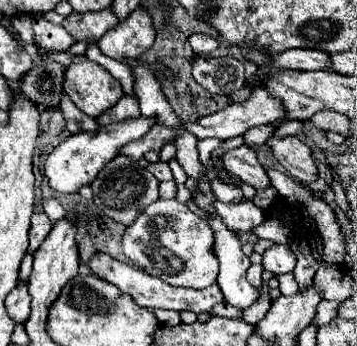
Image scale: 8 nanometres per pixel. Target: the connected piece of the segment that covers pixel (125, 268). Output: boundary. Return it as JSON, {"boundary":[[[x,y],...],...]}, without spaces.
{"boundary":[[[103,252],[93,254],[87,266],[97,278],[103,278],[103,280],[115,284],[123,294],[129,294],[139,306],[145,306],[145,308],[167,308],[167,310],[177,310],[177,312],[187,308],[187,310],[199,314],[199,312],[209,312],[217,302],[223,302],[223,294],[221,294],[221,288],[219,288],[217,282],[213,286],[209,286],[209,288],[203,288],[203,290],[169,286],[161,278],[149,276],[147,272],[143,272],[143,270],[139,270],[135,266],[129,266],[125,262],[119,262],[119,260],[111,258],[109,254],[103,254]]]}

